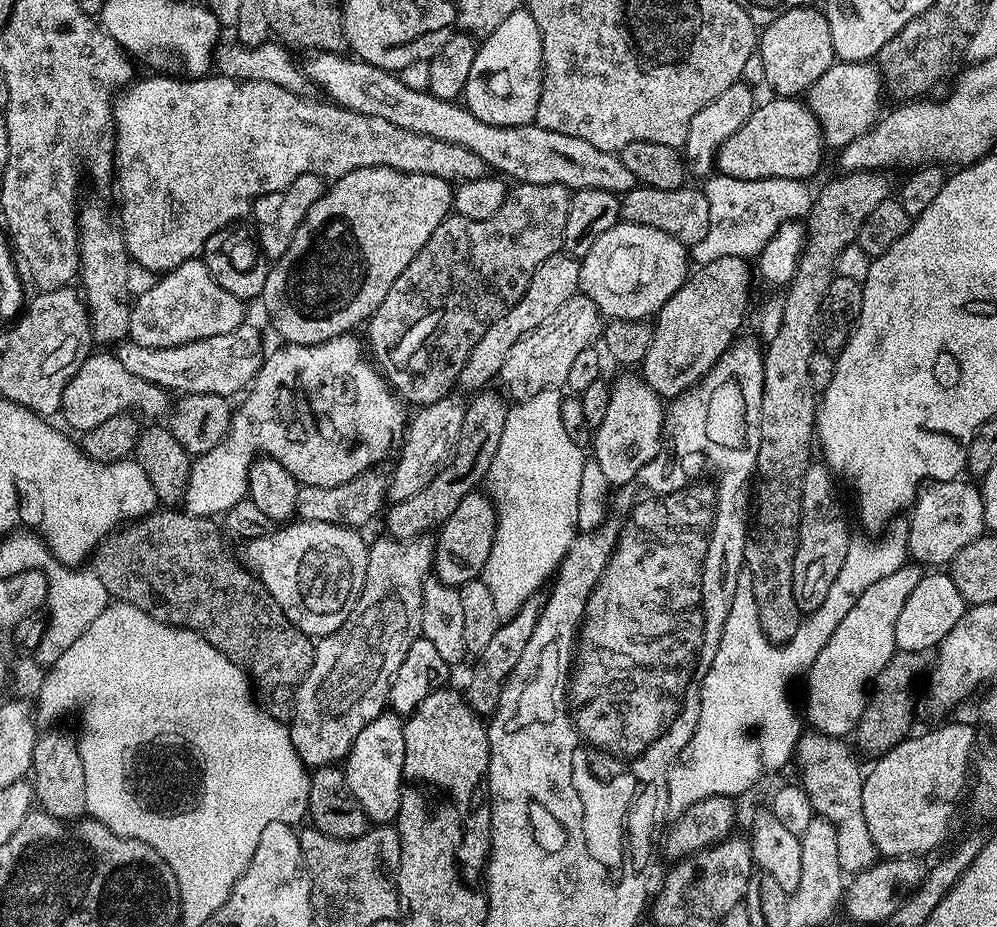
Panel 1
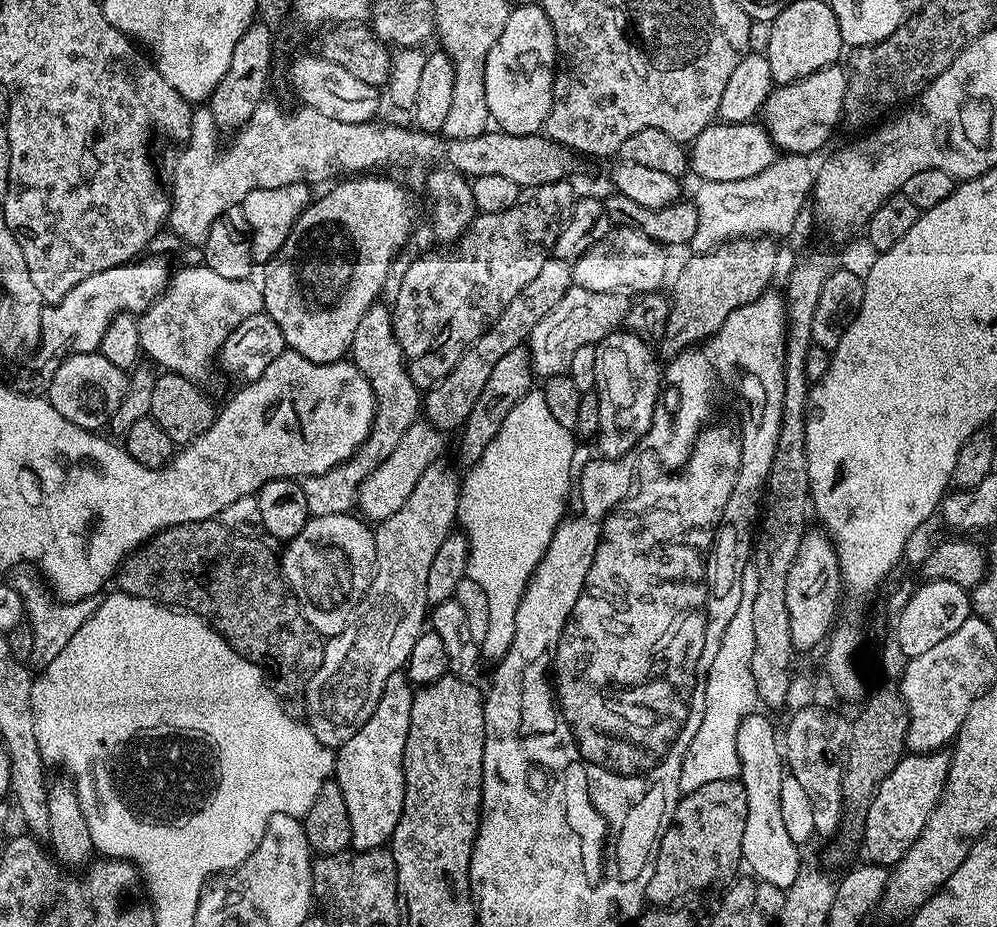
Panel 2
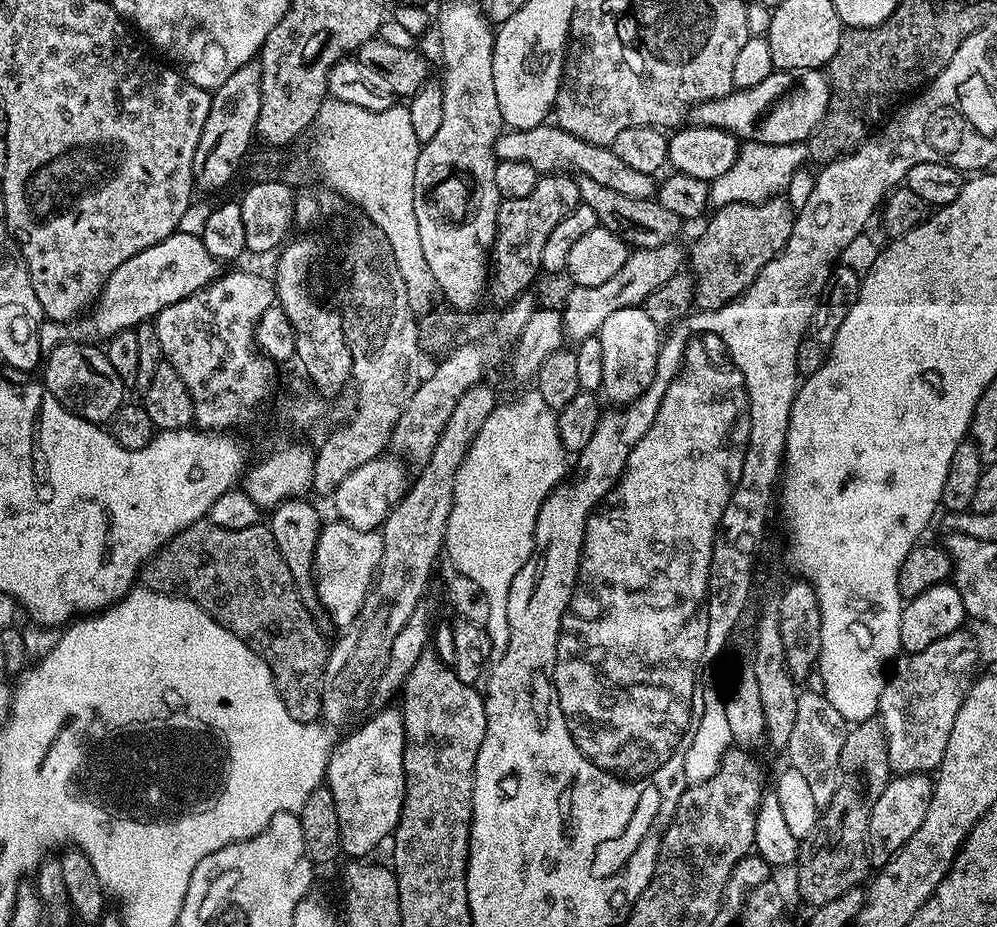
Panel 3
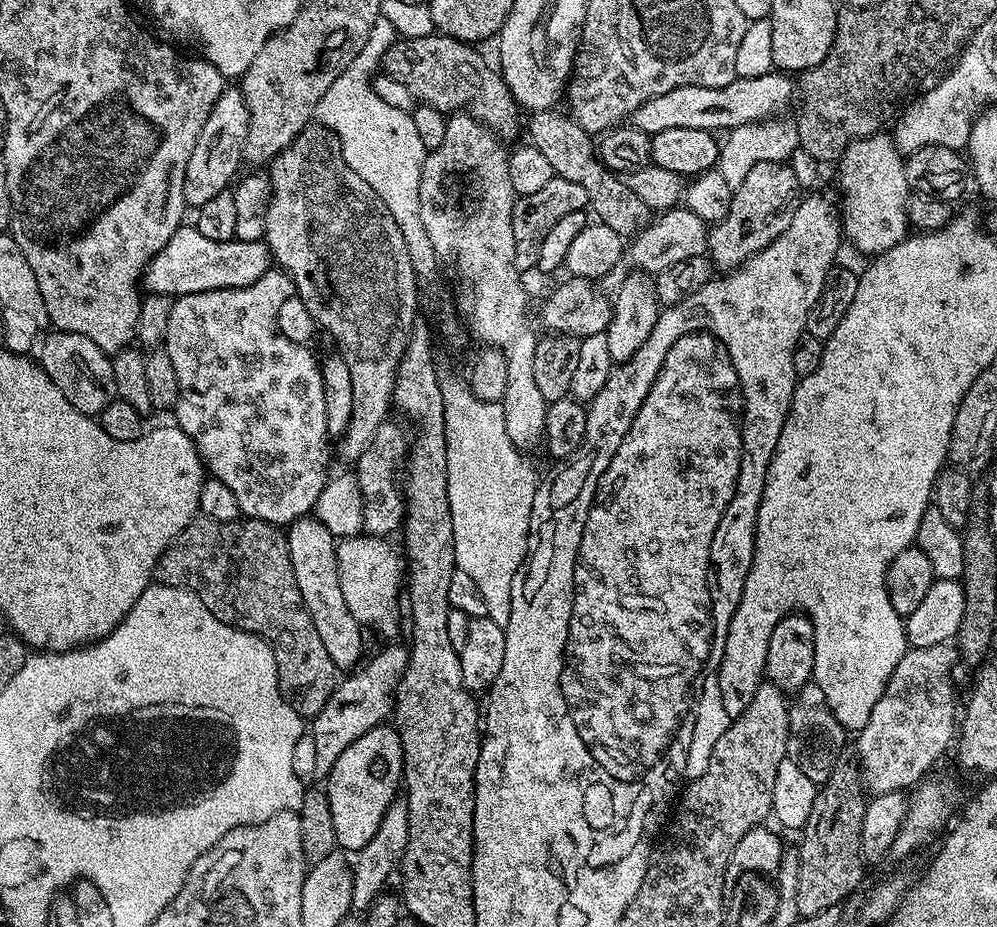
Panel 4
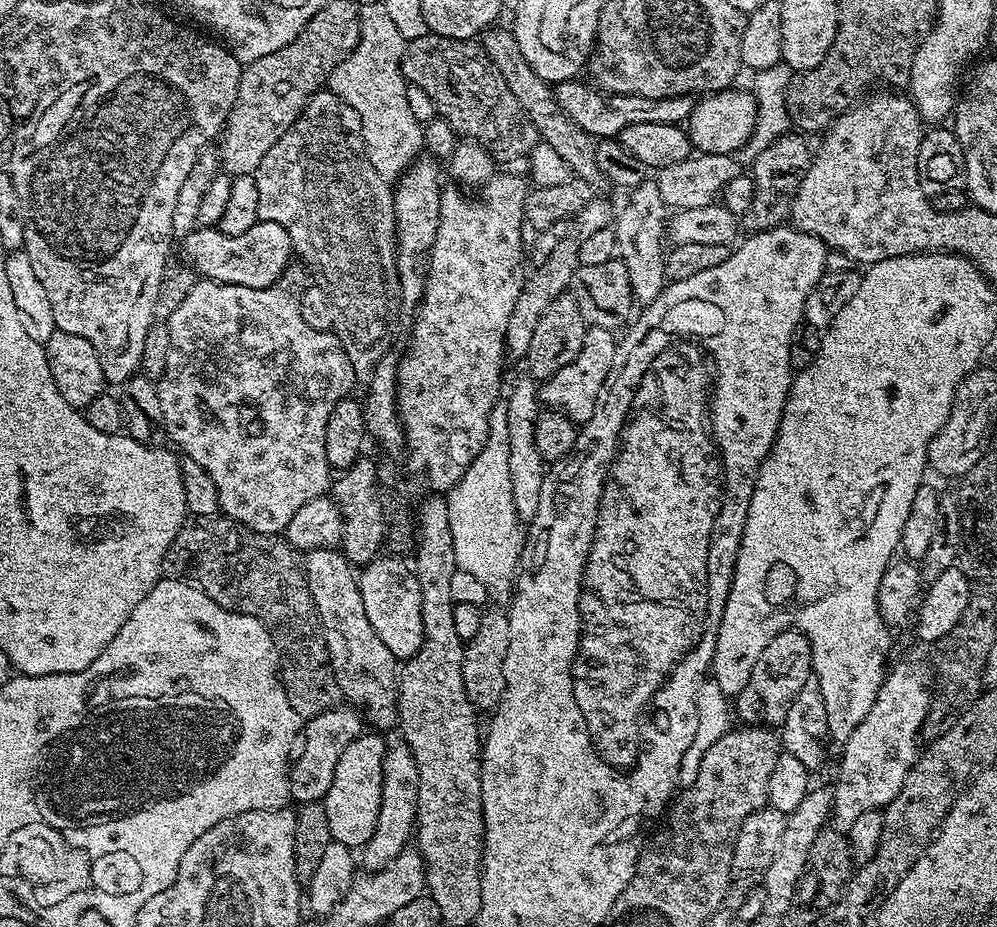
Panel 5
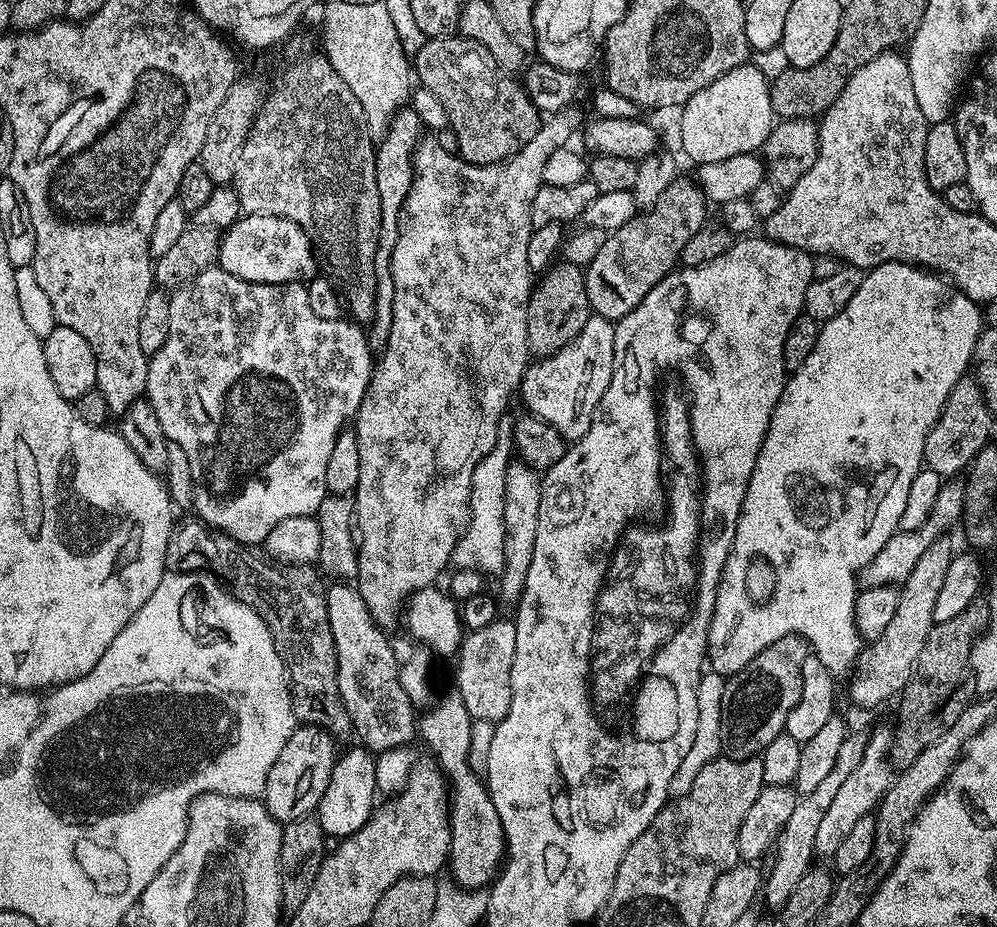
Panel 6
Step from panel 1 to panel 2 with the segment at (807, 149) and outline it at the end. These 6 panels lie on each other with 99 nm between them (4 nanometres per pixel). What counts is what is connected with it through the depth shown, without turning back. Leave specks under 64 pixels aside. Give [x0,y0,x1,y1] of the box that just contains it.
[690,122,778,183]

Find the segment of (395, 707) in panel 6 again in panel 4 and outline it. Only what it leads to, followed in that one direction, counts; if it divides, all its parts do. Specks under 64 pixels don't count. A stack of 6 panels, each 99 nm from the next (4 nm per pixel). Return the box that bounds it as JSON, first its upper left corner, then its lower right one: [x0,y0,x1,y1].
[286,514,365,670]

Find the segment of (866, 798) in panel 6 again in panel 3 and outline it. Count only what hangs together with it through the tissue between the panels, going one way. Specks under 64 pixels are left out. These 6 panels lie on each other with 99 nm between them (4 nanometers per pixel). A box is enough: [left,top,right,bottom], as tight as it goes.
[878,630,980,774]

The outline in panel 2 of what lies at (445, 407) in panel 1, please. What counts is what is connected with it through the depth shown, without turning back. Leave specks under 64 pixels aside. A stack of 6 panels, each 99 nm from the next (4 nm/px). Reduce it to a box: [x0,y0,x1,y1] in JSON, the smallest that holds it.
[358,422,446,522]

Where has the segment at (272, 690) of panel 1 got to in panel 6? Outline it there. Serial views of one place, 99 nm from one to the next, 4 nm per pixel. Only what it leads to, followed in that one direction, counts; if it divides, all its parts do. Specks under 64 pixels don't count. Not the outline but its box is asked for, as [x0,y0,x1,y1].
[168,518,352,738]

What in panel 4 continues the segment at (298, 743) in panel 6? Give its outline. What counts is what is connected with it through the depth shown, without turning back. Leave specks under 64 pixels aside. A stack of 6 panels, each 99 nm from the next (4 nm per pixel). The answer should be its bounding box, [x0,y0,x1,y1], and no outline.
[311,642,409,778]

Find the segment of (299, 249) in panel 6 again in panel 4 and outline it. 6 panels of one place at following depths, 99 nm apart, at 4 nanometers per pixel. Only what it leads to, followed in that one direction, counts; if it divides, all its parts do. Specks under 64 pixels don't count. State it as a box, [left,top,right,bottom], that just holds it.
[142,226,272,298]

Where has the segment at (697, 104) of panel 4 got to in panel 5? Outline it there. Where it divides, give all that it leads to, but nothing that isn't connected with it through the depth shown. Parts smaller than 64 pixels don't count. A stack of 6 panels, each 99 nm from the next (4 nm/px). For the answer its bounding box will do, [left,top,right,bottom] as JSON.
[554,79,694,138]

